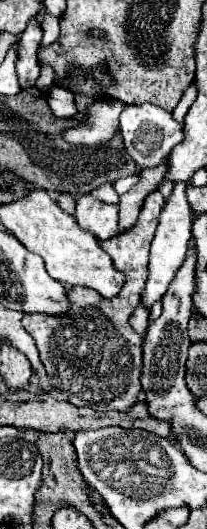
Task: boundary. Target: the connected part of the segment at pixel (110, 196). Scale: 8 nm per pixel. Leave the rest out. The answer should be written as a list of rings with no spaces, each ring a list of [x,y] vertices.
[[[106,183],[106,185],[102,185],[100,189],[92,191],[92,195],[94,195],[96,199],[100,199],[100,201],[106,201],[106,203],[118,203],[118,201],[120,201],[120,199],[118,199],[118,193],[114,191],[114,187],[112,187],[110,183]]]

